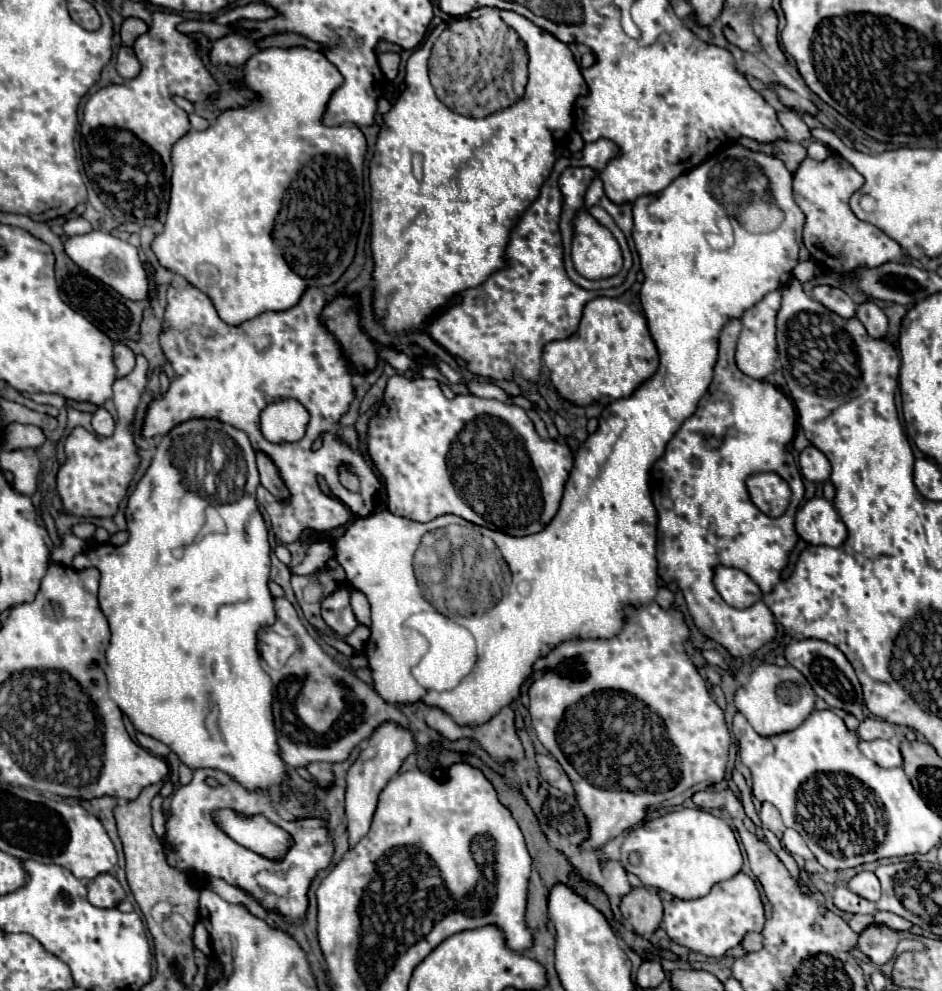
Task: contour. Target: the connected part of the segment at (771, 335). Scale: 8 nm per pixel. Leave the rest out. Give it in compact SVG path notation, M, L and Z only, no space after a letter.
M776 290L776 292L766 294L752 310L746 310L742 316L744 328L740 332L738 346L736 346L736 364L750 378L764 380L766 376L774 372L774 362L778 358L778 350L776 350L776 312L778 308L780 308L780 292Z

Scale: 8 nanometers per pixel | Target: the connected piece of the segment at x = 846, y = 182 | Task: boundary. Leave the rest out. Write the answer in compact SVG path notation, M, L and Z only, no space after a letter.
M806 156L794 172L794 200L806 216L804 246L816 264L842 280L854 280L860 268L876 268L884 262L906 262L906 252L896 240L852 214L850 196L860 190L862 184L864 176L850 162L834 156L824 162Z

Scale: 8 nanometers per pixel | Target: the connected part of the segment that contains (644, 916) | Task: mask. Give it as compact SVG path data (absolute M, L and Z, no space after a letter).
M632 888L620 902L620 912L640 936L650 936L662 922L662 900L650 888Z

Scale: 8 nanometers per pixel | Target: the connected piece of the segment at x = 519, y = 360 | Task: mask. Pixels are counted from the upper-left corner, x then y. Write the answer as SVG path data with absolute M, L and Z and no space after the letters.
M606 138L586 144L582 158L560 158L544 182L538 200L524 212L516 230L512 230L510 244L506 248L508 266L494 272L482 286L466 290L462 302L448 308L444 314L428 324L428 334L452 354L458 354L466 362L466 370L472 374L486 374L488 378L512 378L518 370L524 380L536 384L542 370L542 348L552 340L568 338L576 332L582 308L588 300L602 296L600 292L584 290L576 286L564 268L562 236L558 230L562 192L558 188L560 170L568 166L590 166L604 170L604 166L620 156L620 148Z

